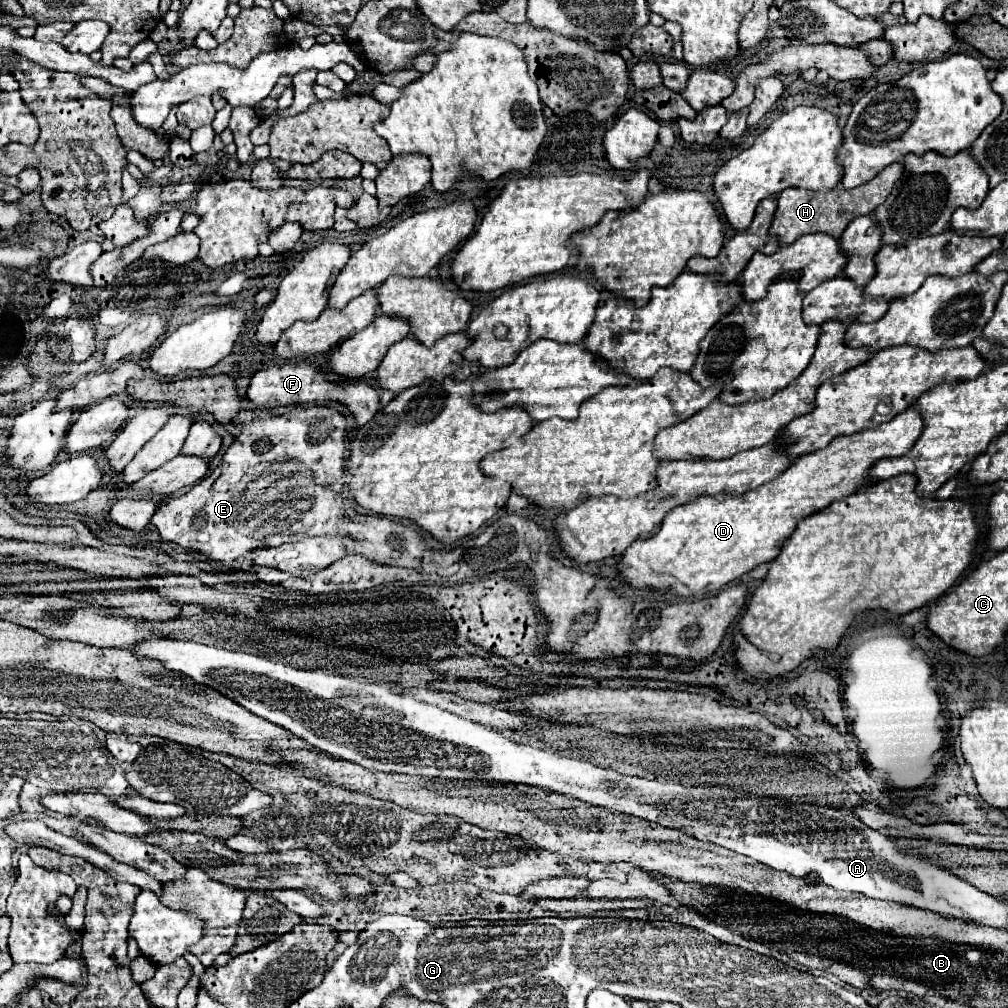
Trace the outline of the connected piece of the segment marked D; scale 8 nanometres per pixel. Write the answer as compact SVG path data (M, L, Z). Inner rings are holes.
M909 405L877 429L835 437L825 449L799 457L785 473L757 489L743 495L725 495L723 499L699 495L673 509L657 535L635 541L625 551L621 565L627 569L619 569L619 577L631 587L663 589L685 599L715 593L757 565L773 561L801 519L865 487L865 477L879 459L909 453L923 427L925 419L919 409Z

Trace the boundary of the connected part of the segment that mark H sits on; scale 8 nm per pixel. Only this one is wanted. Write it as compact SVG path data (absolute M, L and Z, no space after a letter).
M895 161L887 165L879 175L875 175L873 181L863 183L861 187L855 187L851 191L841 187L829 191L805 191L799 187L789 187L777 199L777 211L771 223L771 233L777 235L781 243L793 243L801 235L819 233L819 231L833 233L833 237L839 237L855 217L871 213L881 203L885 203L893 185L901 179L901 175L903 175L903 163Z

